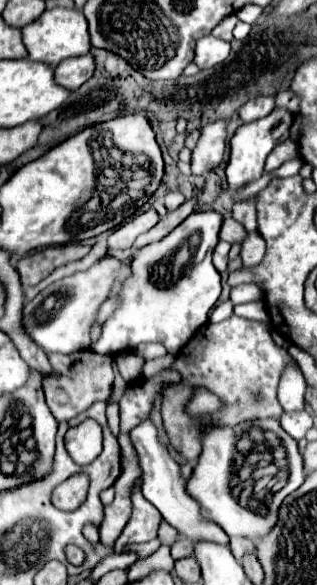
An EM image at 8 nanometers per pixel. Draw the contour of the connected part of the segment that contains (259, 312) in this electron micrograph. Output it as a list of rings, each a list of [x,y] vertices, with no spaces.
[[[261,300],[261,302],[249,302],[249,304],[239,304],[239,306],[235,306],[235,310],[233,310],[237,316],[241,316],[241,318],[249,318],[249,320],[269,320],[269,316],[267,316],[267,310],[265,310],[265,302]]]

